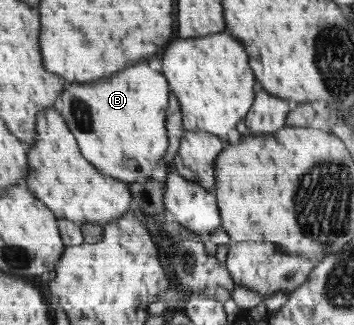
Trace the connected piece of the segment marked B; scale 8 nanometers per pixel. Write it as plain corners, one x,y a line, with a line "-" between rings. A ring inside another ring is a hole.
138,63
112,79
88,84
68,82
56,107
62,105
62,116
79,141
84,157
104,175
130,184
156,179
154,173
171,149
166,123
172,98
167,77
148,63

